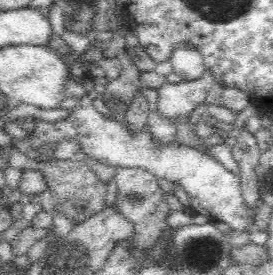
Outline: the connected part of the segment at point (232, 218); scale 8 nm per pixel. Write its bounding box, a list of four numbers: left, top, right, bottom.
[34,96,252,230]

